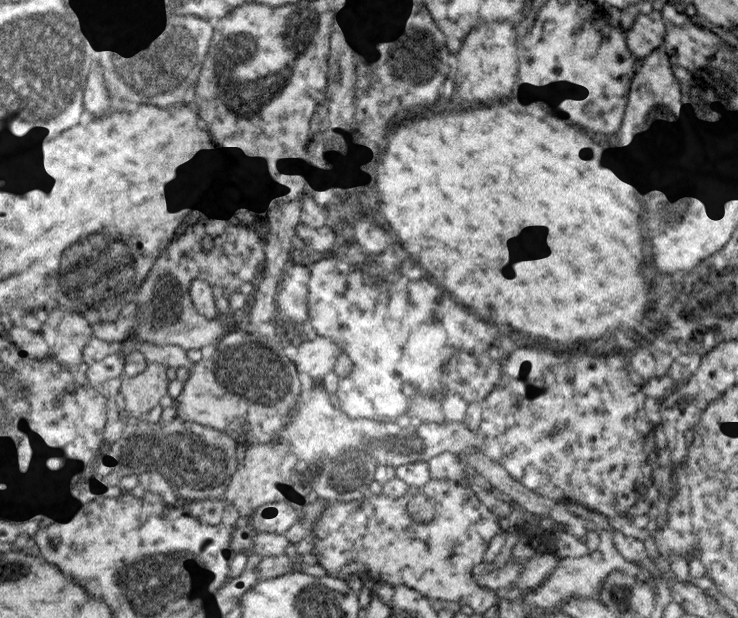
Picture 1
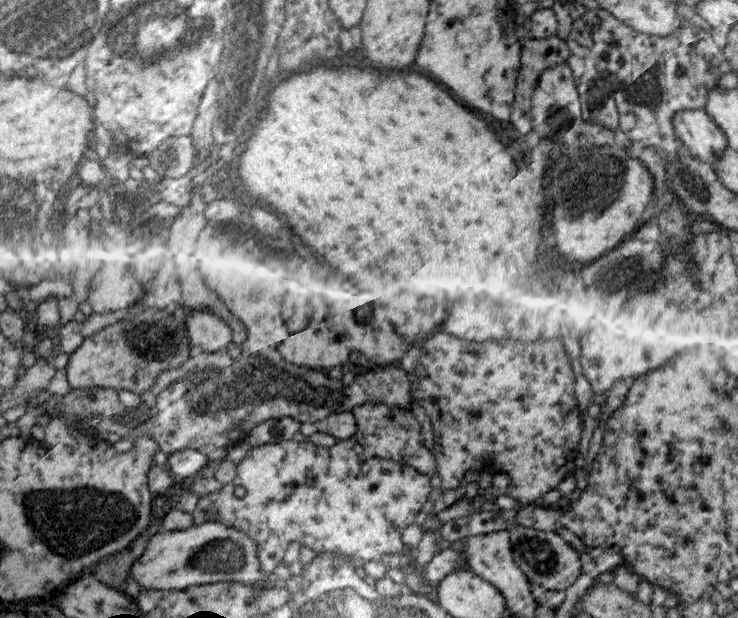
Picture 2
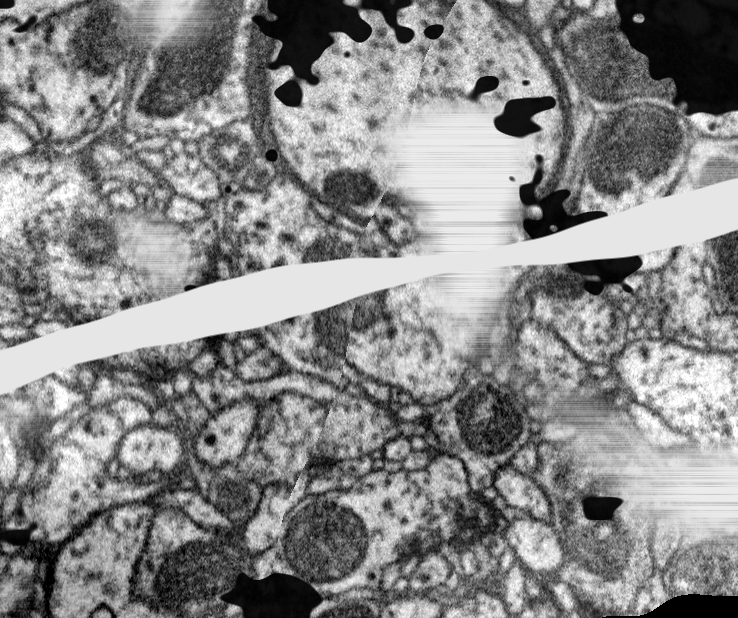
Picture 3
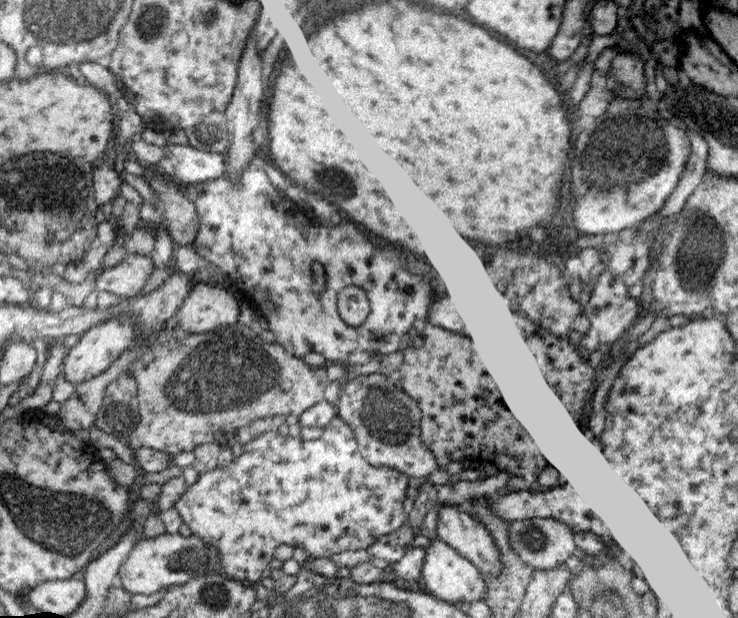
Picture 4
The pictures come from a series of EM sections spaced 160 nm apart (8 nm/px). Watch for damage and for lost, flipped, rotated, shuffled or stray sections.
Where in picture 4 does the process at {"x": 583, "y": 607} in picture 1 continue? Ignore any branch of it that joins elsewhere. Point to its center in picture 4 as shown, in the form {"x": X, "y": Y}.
{"x": 455, "y": 526}

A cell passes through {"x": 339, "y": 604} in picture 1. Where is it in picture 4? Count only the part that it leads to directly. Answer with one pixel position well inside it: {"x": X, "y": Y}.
{"x": 169, "y": 560}

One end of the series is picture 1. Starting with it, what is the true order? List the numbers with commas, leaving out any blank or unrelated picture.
1, 2, 4, 3

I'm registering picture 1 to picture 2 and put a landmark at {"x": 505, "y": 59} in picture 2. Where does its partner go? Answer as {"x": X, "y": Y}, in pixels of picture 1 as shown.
{"x": 599, "y": 71}

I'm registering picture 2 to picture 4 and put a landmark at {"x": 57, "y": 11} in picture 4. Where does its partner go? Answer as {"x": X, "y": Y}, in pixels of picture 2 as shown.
{"x": 21, "y": 26}

